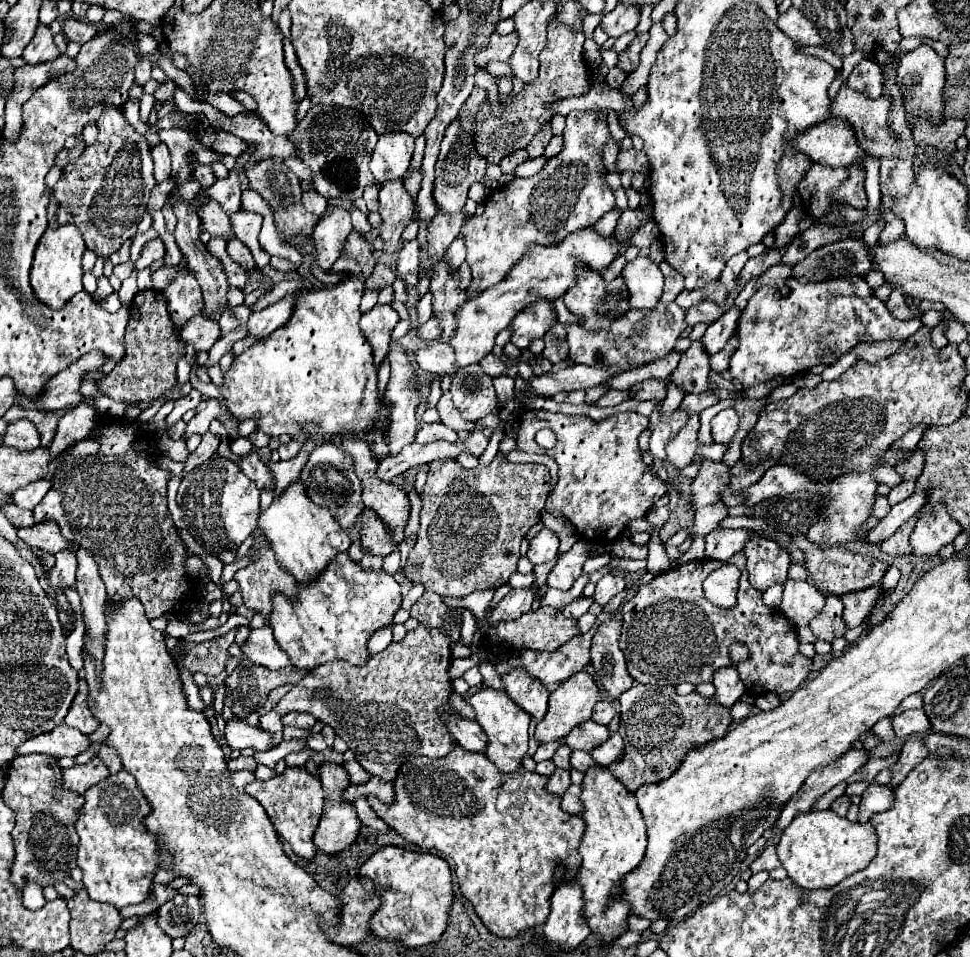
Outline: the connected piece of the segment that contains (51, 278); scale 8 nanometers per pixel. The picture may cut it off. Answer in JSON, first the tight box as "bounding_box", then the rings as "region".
{"bounding_box":[31,223,85,309],"region":[[[65,223],[57,229],[47,227],[41,241],[37,243],[33,267],[31,267],[31,287],[35,289],[35,295],[51,309],[61,309],[75,293],[79,293],[83,289],[83,285],[81,285],[83,251],[85,251],[83,235],[73,223]]]}

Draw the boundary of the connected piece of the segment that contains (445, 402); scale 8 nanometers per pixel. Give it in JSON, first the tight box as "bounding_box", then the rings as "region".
{"bounding_box":[437,393,477,431],"region":[[[443,393],[443,397],[439,399],[437,403],[437,411],[439,411],[439,417],[441,417],[441,423],[451,427],[453,431],[475,431],[477,429],[477,423],[475,421],[467,421],[461,417],[461,413],[455,409],[453,401],[451,401],[451,395],[449,393]]]}

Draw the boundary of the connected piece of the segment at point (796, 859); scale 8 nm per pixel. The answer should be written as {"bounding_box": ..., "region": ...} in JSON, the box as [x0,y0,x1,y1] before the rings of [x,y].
{"bounding_box":[777,809,875,889],"region":[[[831,809],[807,811],[795,815],[793,823],[783,831],[777,845],[777,855],[787,869],[787,875],[801,889],[825,889],[869,865],[875,857],[875,831],[869,821],[851,823],[847,817],[839,817]]]}

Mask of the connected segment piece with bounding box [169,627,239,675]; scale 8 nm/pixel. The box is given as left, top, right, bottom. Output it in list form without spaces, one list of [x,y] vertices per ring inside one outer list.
[[[239,627],[231,629],[229,633],[215,637],[211,641],[203,641],[203,643],[189,643],[179,639],[177,647],[173,651],[169,651],[169,655],[175,659],[177,669],[185,669],[191,675],[195,673],[205,673],[205,675],[219,675],[221,671],[225,671],[225,663],[229,661],[229,645],[235,639]]]

